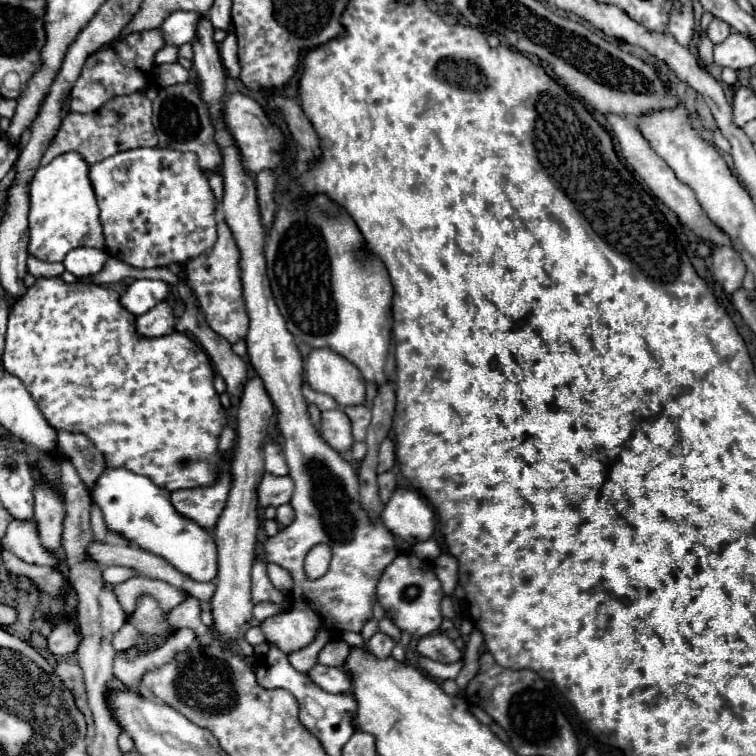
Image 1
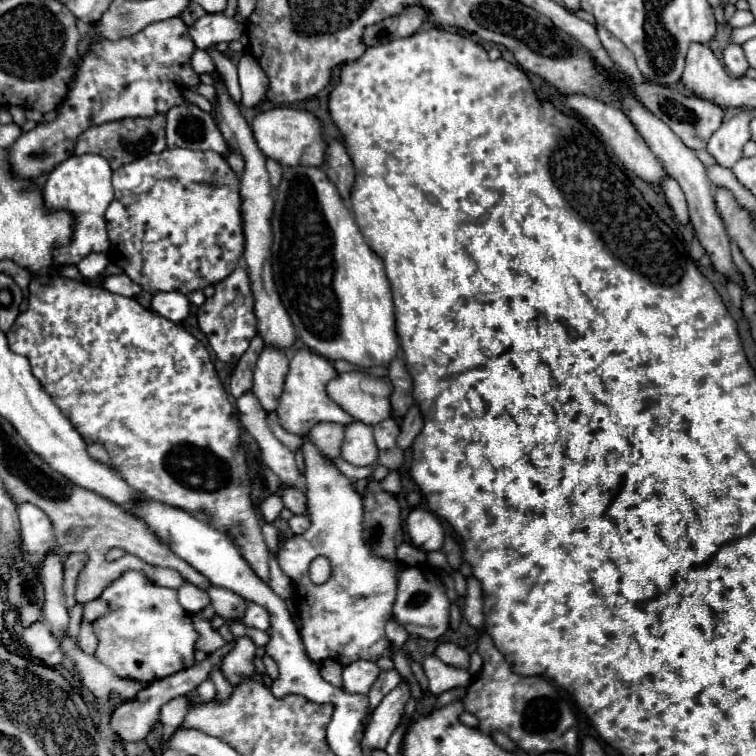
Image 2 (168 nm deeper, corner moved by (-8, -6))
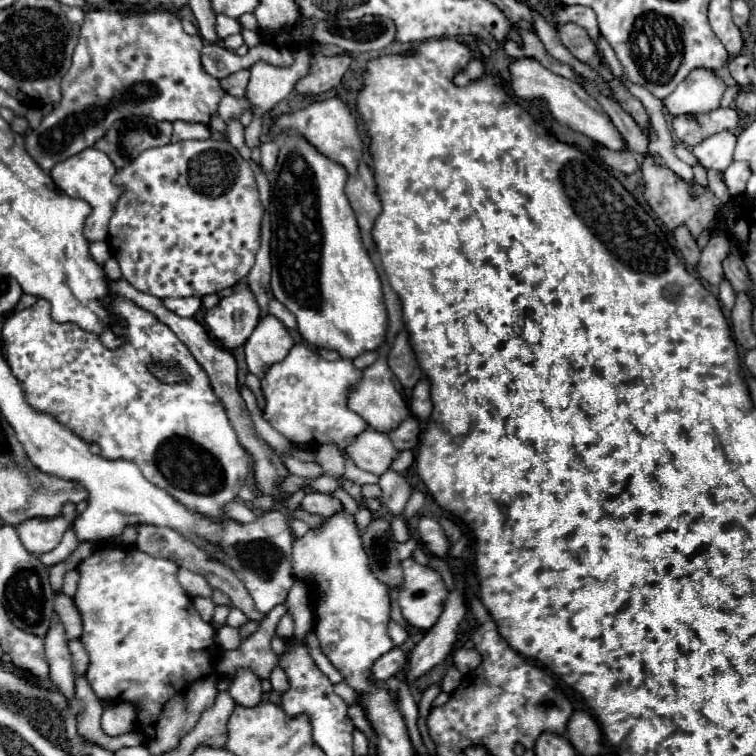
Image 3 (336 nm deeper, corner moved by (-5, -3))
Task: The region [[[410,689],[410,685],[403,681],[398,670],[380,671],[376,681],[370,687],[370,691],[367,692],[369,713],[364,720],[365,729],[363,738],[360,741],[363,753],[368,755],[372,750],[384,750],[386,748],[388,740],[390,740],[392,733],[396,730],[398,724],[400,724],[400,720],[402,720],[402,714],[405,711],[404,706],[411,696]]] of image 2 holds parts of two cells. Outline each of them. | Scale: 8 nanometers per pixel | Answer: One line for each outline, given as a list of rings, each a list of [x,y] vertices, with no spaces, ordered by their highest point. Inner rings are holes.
[[[396,669],[380,671],[376,681],[370,687],[370,691],[367,692],[369,699],[369,713],[364,720],[364,725],[367,725],[370,721],[371,712],[378,707],[378,704],[384,699],[384,696],[392,692],[394,688],[397,688],[402,681],[402,676]]]
[[[406,681],[386,694],[378,707],[371,712],[370,721],[365,725],[360,747],[363,753],[369,754],[372,750],[384,750],[388,740],[404,714],[404,706],[411,696],[410,685]]]

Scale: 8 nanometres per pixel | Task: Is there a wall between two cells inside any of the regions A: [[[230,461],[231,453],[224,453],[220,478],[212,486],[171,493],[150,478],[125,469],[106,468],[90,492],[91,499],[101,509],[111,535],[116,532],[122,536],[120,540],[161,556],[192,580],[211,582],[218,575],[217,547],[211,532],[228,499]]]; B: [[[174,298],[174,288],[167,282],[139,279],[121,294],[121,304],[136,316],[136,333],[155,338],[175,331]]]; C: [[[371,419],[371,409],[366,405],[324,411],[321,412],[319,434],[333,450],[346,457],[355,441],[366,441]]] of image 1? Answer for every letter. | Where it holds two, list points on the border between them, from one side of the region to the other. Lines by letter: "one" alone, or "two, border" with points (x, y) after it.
A: two, border (171, 493), (169, 500), (173, 507), (179, 513), (193, 519), (210, 532)
B: two, border (173, 299), (169, 298), (159, 301), (148, 311), (136, 317)
C: two, border (340, 409), (351, 423), (351, 433), (354, 441)

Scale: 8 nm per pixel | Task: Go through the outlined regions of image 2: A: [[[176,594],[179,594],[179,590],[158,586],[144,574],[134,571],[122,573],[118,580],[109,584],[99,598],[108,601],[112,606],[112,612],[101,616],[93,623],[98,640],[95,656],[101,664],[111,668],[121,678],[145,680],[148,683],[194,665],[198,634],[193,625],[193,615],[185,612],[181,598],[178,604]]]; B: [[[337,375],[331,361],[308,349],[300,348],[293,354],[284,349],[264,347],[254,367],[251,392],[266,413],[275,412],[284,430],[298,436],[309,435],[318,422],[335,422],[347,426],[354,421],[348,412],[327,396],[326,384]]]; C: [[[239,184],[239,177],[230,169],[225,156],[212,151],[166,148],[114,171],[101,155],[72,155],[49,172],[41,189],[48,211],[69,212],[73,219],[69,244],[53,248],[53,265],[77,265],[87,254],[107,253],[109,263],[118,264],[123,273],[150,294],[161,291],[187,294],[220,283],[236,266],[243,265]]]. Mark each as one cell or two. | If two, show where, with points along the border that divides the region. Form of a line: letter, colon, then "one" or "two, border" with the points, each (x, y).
A: one
B: two, border (290, 354), (287, 373), (284, 376), (283, 388), (275, 411)
C: two, border (113, 171), (110, 180), (114, 199), (104, 213), (109, 240), (107, 252)

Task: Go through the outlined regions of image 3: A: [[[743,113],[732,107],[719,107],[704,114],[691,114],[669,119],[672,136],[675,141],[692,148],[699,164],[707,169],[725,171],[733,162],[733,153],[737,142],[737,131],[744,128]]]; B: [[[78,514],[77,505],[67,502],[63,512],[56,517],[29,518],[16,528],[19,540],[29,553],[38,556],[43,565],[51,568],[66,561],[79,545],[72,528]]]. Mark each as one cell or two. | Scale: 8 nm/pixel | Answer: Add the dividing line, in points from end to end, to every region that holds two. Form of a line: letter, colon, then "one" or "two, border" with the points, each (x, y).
A: two, border (736, 133), (730, 130), (722, 130), (707, 136), (692, 148)
B: two, border (71, 528), (62, 535), (59, 542), (51, 550), (43, 552), (38, 556)

